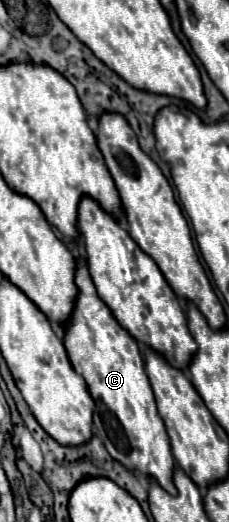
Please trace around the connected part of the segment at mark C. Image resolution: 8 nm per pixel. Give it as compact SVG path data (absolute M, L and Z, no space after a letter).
M76 258L74 276L78 296L74 300L74 310L64 322L64 346L72 368L84 378L88 392L94 400L94 432L104 442L110 456L122 462L126 468L138 468L144 476L154 476L162 488L176 494L172 482L174 456L170 452L168 434L162 418L158 416L154 394L144 370L144 360L140 356L140 344L124 330L110 308L102 302L96 286L90 278L86 258Z

